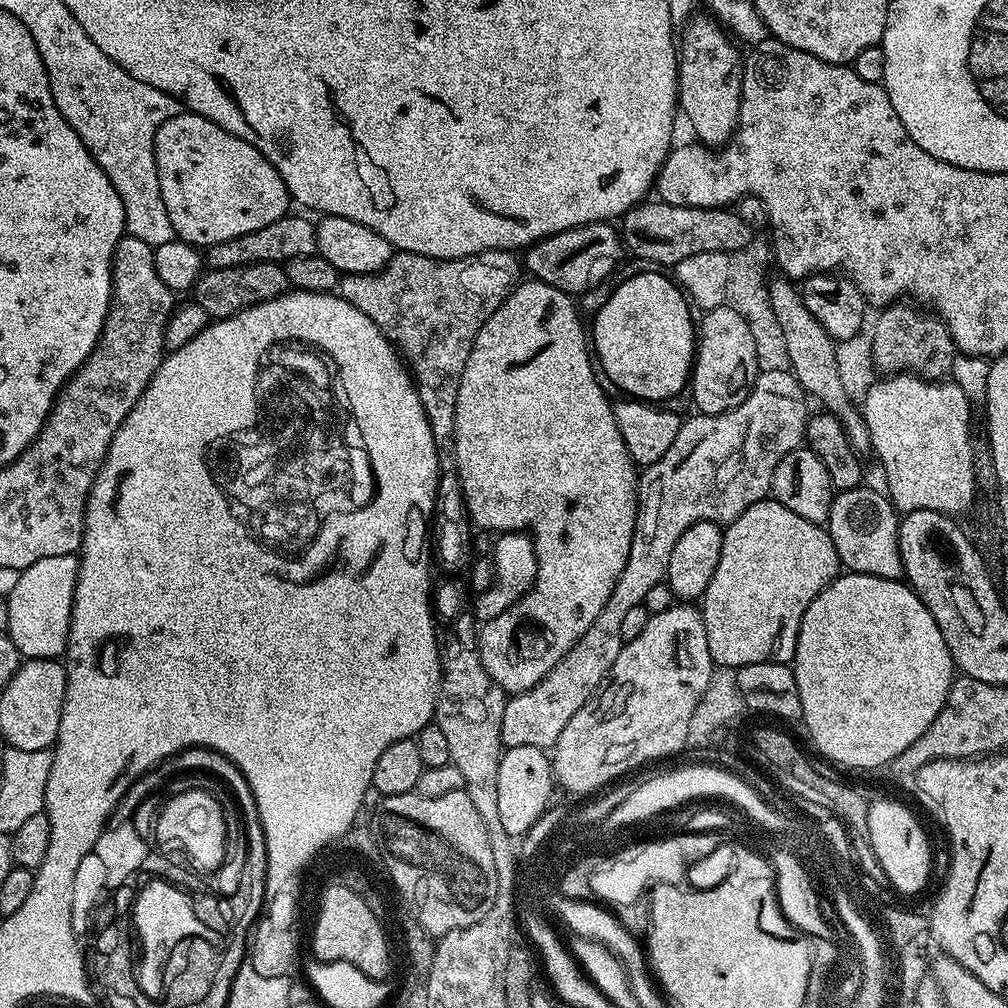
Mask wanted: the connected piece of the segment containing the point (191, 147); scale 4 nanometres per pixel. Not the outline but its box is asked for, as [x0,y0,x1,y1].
[154,110,290,250]

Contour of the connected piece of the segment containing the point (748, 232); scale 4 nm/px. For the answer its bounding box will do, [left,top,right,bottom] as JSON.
[622,198,754,266]

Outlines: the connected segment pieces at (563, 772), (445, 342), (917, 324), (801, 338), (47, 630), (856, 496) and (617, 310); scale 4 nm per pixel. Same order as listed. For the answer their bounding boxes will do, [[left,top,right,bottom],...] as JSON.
[[550,602,714,794],[338,250,522,466],[870,302,958,380],[768,277,872,456],[6,554,80,660],[826,486,904,580],[590,270,694,402]]

